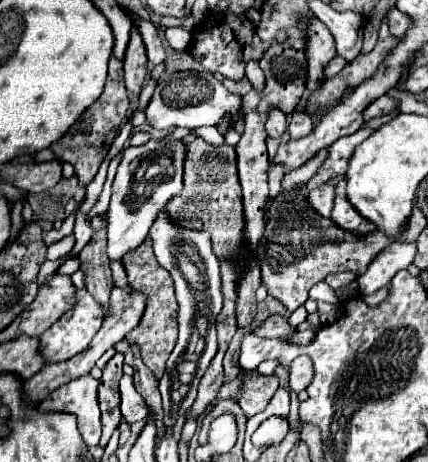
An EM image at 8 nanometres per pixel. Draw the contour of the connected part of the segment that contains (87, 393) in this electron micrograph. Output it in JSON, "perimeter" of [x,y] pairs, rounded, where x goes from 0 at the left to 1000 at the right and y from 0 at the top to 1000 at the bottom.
{"perimeter":[[[215,812],[178,816],[150,838],[121,846],[98,872],[98,890],[164,890],[182,903],[182,929],[201,963],[234,955],[234,885],[229,885],[229,820]]]}

